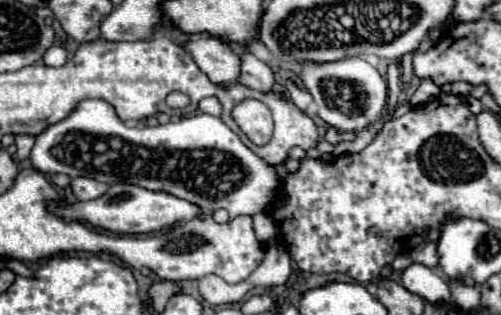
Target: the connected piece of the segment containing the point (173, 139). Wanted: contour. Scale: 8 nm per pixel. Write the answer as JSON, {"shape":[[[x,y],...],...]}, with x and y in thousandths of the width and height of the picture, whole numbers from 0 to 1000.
{"shape":[[[200,314],[164,321],[144,371],[80,422],[60,505],[84,549],[132,549],[144,568],[184,562],[216,587],[263,581],[299,606],[331,606],[399,651],[407,670],[443,657],[463,695],[519,676],[559,594],[547,530],[519,511],[435,371],[403,359],[335,397],[259,410]]]}

